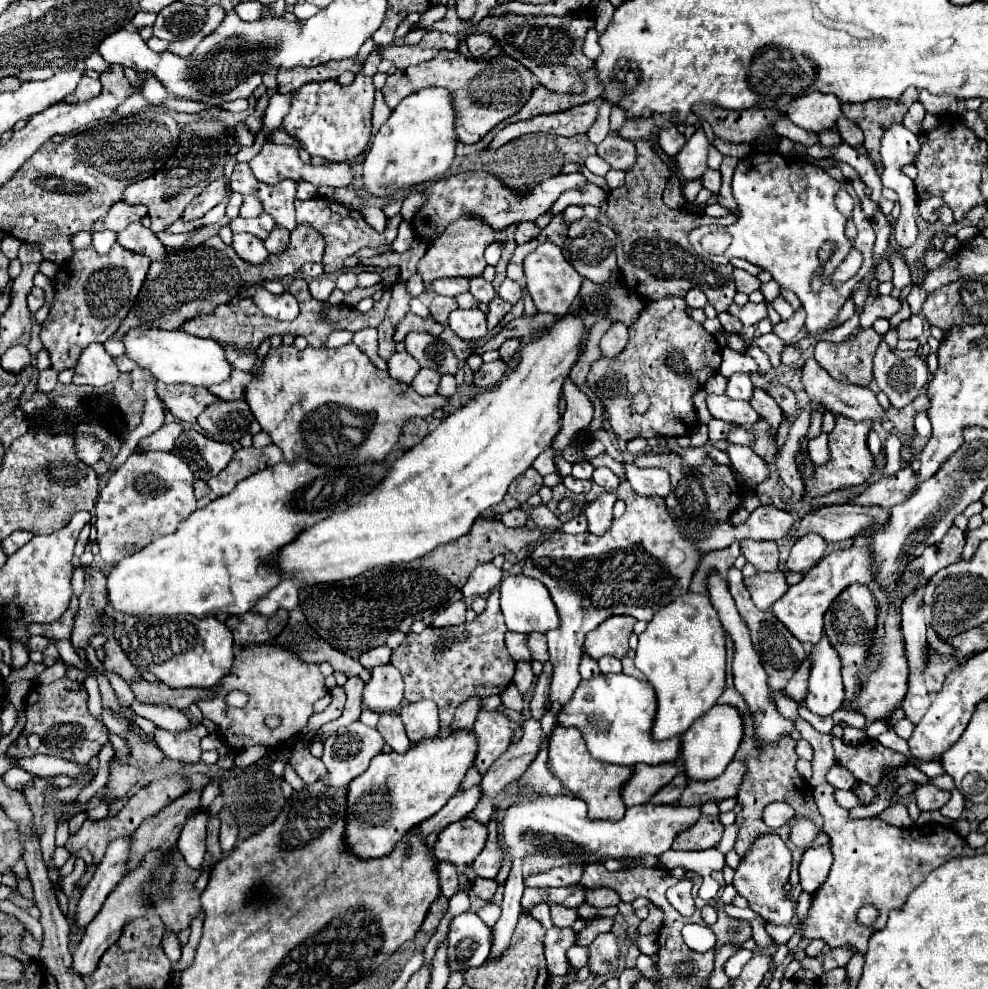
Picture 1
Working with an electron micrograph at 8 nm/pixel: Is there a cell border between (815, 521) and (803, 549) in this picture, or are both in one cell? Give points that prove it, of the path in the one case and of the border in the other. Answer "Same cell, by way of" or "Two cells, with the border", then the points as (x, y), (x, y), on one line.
Two cells, with the border (796, 541), (806, 536), (806, 534), (819, 534), (827, 543)

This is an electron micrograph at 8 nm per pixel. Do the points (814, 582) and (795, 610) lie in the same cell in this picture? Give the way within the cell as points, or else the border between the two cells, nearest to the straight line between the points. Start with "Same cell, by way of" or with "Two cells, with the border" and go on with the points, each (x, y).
Same cell, by way of (807, 597)

